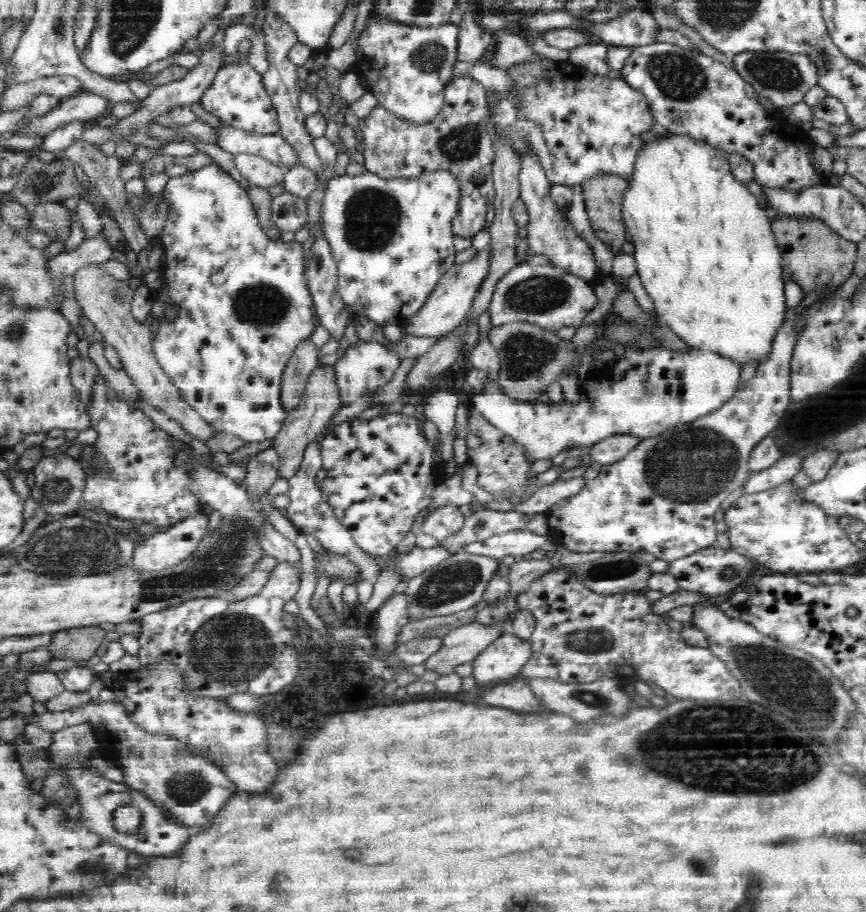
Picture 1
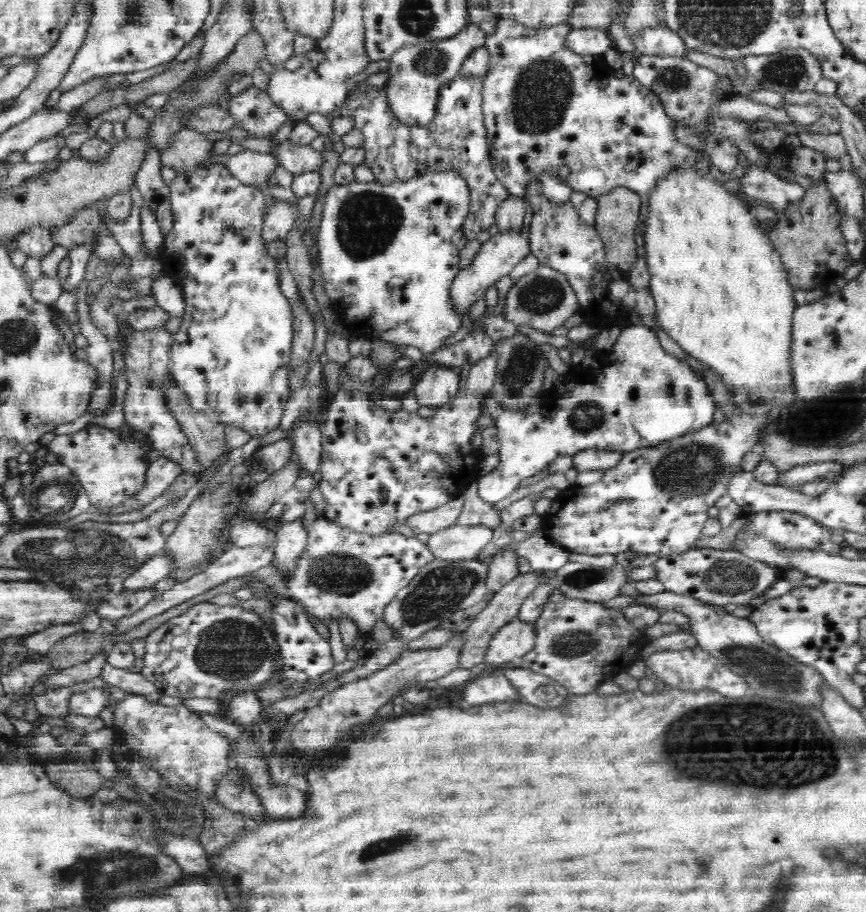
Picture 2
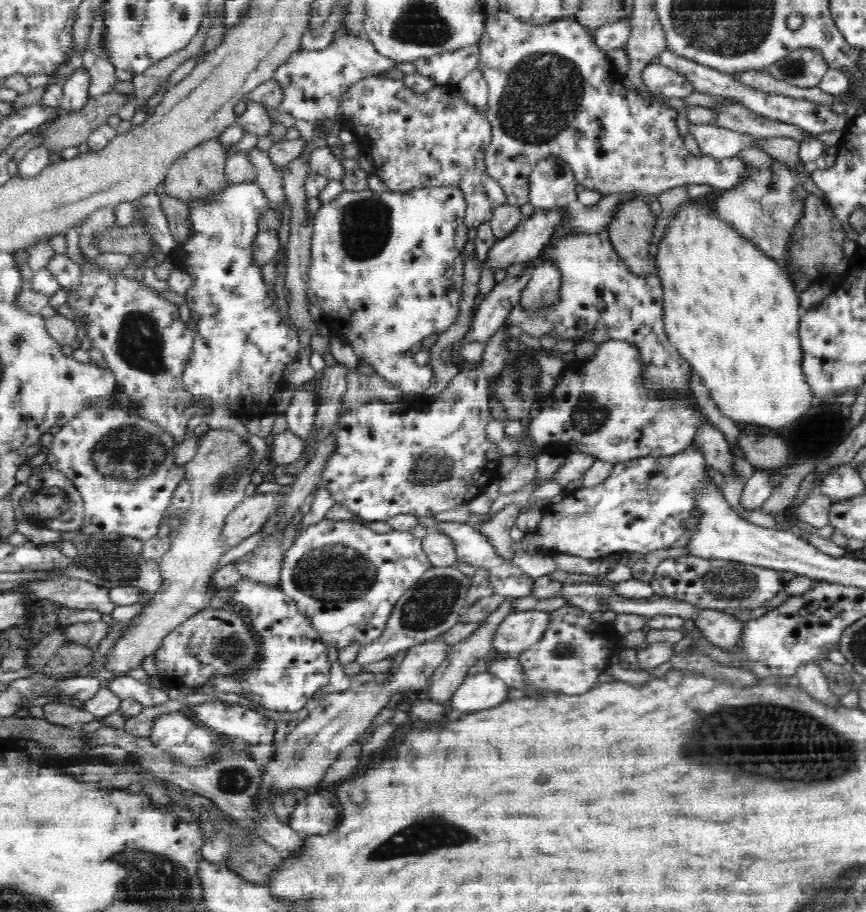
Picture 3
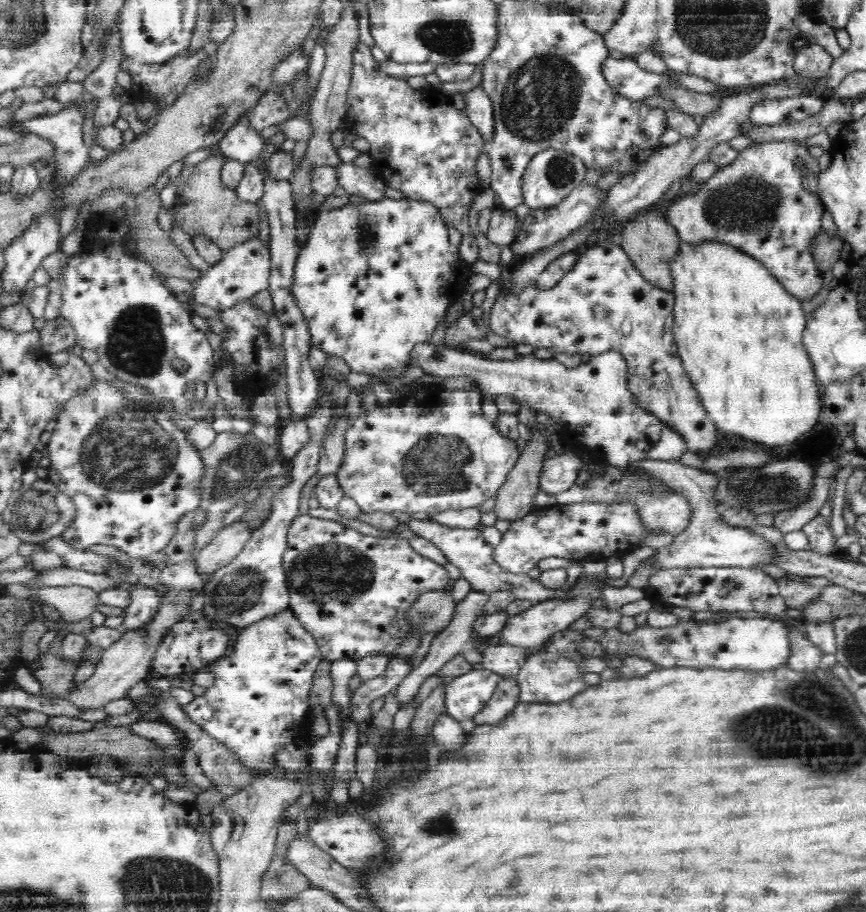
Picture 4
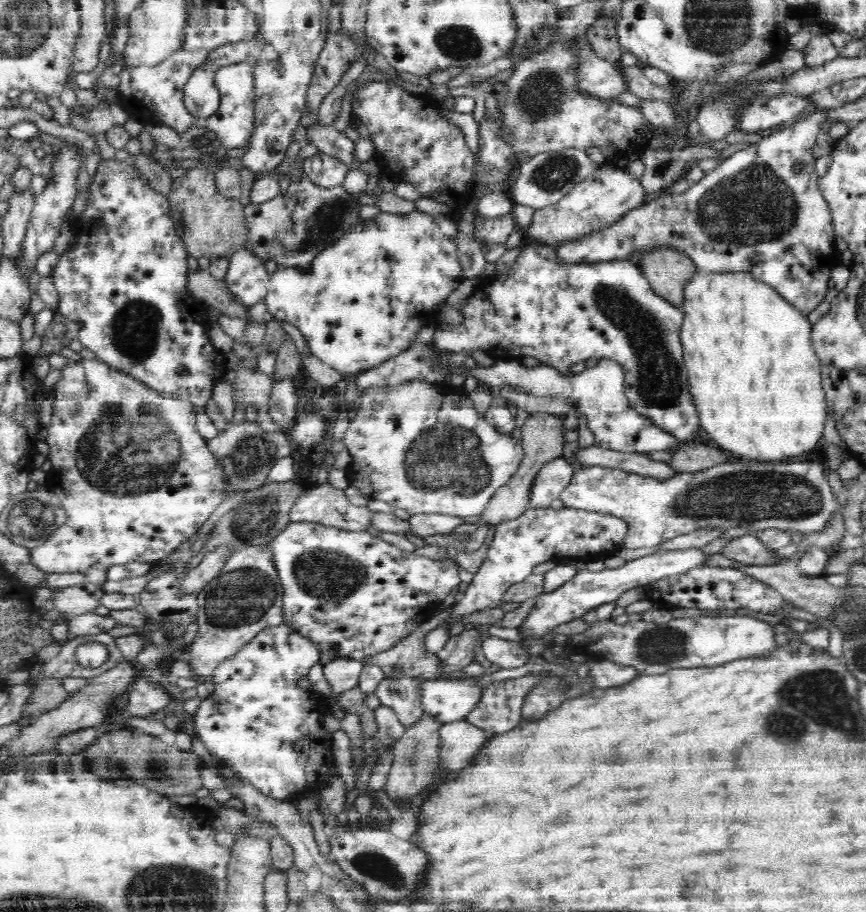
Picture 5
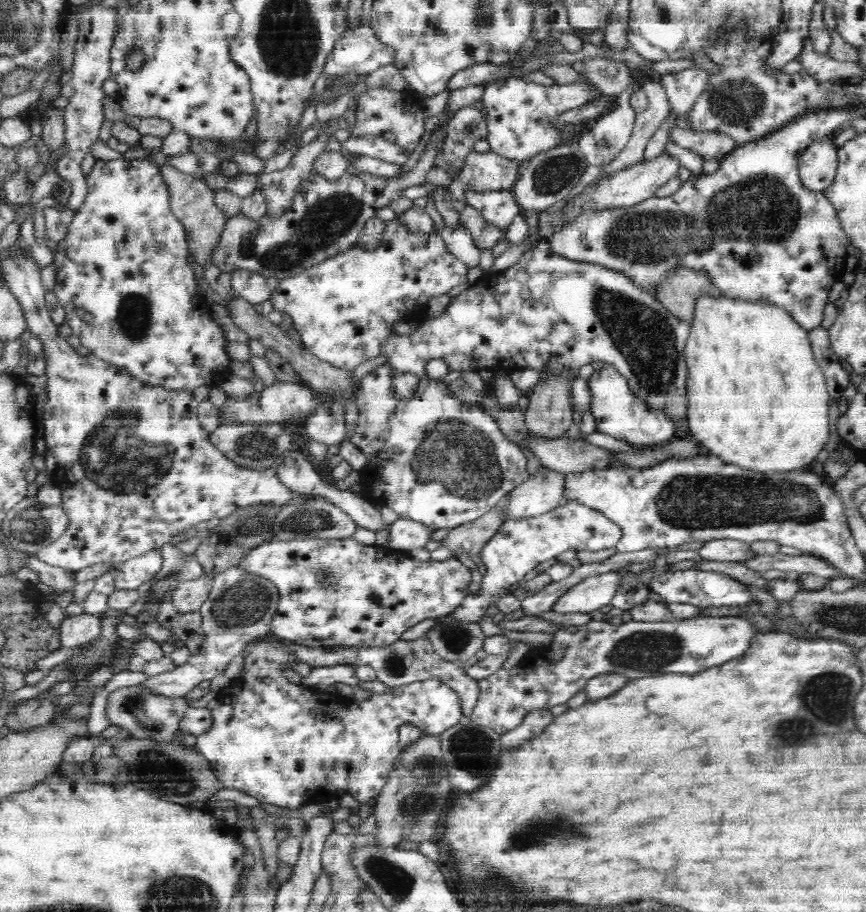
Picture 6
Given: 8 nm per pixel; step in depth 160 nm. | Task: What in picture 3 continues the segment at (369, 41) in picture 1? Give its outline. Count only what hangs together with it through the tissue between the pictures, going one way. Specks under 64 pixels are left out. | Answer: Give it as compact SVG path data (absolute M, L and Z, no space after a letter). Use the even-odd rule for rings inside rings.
M468 47L457 53L441 54L413 62L418 73L435 80L438 85L457 85L479 67L479 47Z

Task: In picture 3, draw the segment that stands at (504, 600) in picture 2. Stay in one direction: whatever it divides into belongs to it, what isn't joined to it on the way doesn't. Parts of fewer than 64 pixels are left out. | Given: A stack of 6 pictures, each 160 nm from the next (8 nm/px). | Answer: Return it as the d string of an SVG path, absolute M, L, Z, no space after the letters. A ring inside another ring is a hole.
M506 598L505 603L499 608L498 611L493 612L485 621L483 625L471 636L465 638L463 641L456 643L456 645L449 648L445 660L436 668L436 671L432 674L430 686L428 686L428 694L423 696L428 701L434 704L444 704L451 700L452 695L460 687L460 684L465 680L468 675L470 667L475 666L479 659L483 659L486 654L493 649L494 634L496 628L507 614L512 613L512 607L510 607L512 599Z

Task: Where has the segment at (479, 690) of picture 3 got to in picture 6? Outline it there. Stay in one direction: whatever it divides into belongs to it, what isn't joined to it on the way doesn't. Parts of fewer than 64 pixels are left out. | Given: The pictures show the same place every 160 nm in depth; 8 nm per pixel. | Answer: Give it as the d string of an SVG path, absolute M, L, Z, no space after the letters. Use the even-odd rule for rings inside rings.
M276 637L276 641L266 642L249 642L242 654L244 654L244 667L240 672L232 674L224 682L220 683L219 692L221 697L218 700L218 706L212 711L213 727L206 733L202 733L197 737L195 750L200 755L209 760L210 769L215 773L226 789L236 789L244 792L259 802L266 802L266 804L274 804L274 806L282 806L282 808L300 808L306 804L322 804L333 806L338 804L341 796L352 796L360 804L372 806L374 808L378 796L382 794L386 786L388 786L388 779L391 772L395 769L395 762L400 756L401 750L399 745L399 728L402 726L416 726L424 735L439 737L445 730L457 726L464 722L461 710L461 701L458 695L448 683L444 683L440 678L428 678L420 680L419 682L412 682L403 686L394 686L392 689L382 693L372 693L365 700L356 700L354 698L318 698L316 692L306 692L308 689L301 684L292 684L284 676L284 670L290 667L290 664L297 662L294 656L290 656L288 648L284 644L280 644L281 638Z

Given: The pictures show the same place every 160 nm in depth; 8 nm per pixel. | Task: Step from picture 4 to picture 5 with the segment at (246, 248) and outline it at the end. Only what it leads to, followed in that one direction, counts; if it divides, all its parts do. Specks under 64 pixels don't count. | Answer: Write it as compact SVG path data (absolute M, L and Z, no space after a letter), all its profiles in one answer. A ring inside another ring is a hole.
M244 250L236 252L229 261L230 266L224 280L228 288L246 307L265 301L270 280L266 267Z

